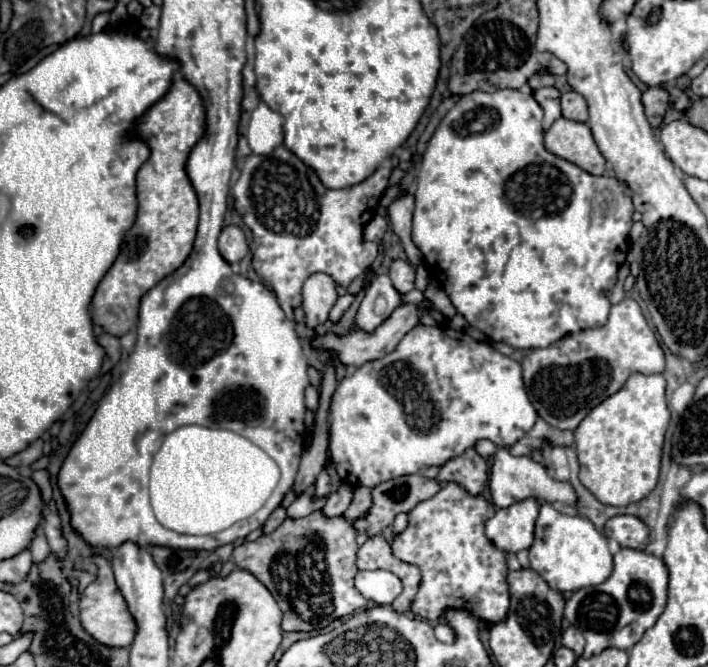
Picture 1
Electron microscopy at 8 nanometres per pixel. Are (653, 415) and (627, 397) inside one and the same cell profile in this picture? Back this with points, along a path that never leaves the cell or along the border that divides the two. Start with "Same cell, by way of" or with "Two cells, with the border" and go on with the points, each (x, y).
Same cell, by way of (645, 415)

